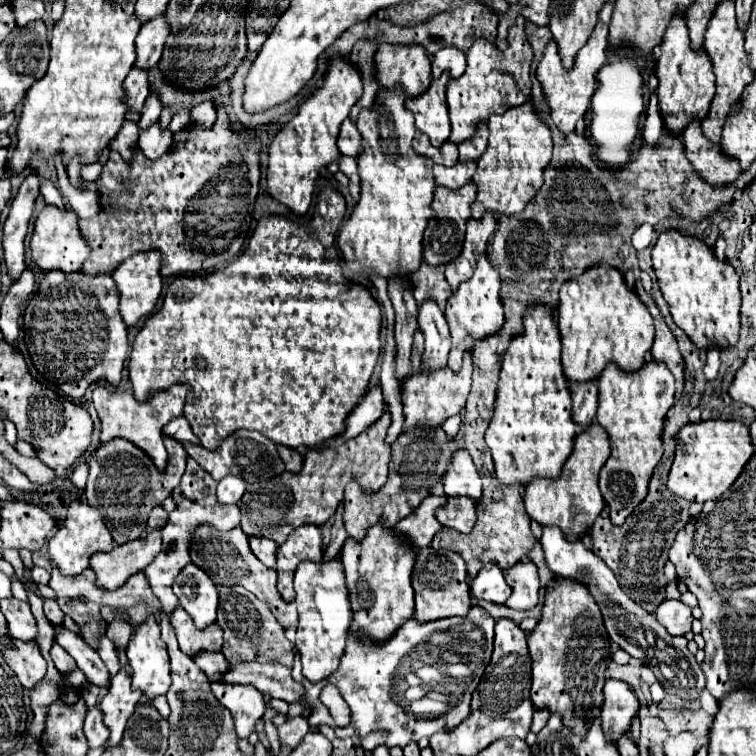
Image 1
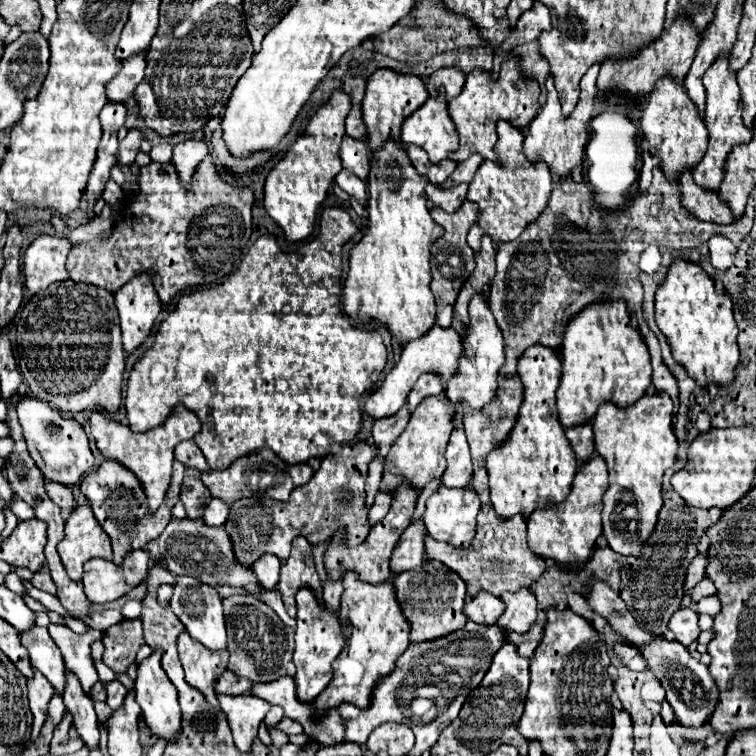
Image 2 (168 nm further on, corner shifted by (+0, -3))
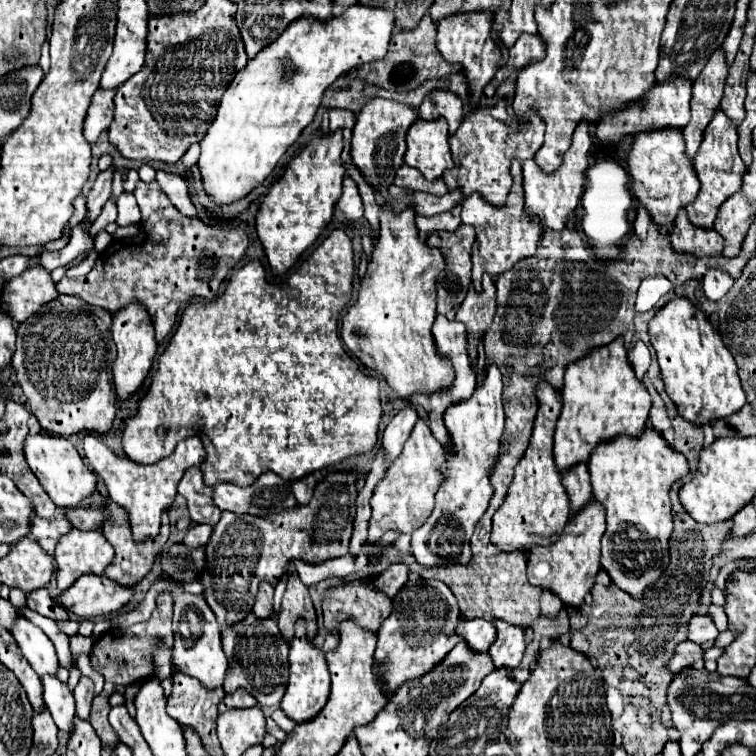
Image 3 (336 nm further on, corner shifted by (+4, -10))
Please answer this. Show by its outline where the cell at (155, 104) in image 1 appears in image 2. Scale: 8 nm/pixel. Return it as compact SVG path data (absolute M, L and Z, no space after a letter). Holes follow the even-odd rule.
M129 130L129 134L121 140L119 144L119 152L117 152L117 164L133 164L137 152L139 152L139 146L143 142L143 134L141 130Z

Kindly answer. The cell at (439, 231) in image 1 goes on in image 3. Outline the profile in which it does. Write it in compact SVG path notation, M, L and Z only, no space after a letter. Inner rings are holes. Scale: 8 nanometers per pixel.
M459 225L459 229L453 233L431 235L427 243L441 251L447 265L447 269L441 273L439 283L437 283L437 311L443 313L447 319L455 319L455 313L459 305L463 303L465 293L471 285L471 247L475 243L475 229L471 225Z

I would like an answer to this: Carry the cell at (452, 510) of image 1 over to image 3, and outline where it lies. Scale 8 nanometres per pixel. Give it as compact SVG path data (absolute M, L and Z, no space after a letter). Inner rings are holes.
M487 367L485 377L481 379L475 393L463 401L455 403L445 411L445 427L449 431L451 453L449 459L441 467L443 483L435 495L435 509L431 517L413 531L411 537L411 553L417 555L419 563L425 567L445 565L445 563L461 563L467 565L471 561L469 539L475 531L477 521L489 507L491 499L491 467L495 467L495 459L499 459L501 433L503 433L503 403L501 403L501 373L499 369ZM443 549L445 551L443 551ZM429 557L439 559L439 563L431 563Z

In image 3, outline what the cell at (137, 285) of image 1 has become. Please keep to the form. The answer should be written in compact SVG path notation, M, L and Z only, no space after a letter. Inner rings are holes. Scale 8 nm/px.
M135 303L135 305L127 305L117 315L113 315L111 337L117 345L117 359L113 363L113 383L115 383L117 403L123 403L143 387L145 377L151 371L153 359L157 353L155 331L153 331L153 325L151 325L151 319L149 319L149 313L145 311L145 307Z

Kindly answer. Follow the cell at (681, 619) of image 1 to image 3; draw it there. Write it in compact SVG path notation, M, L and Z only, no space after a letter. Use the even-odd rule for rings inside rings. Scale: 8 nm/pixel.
M697 615L689 623L689 641L695 641L699 645L705 645L707 641L715 641L719 635L719 629L715 627L713 619L707 615Z

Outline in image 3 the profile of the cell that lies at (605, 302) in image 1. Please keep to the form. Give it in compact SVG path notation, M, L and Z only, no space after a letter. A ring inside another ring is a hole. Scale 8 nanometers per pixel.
M615 339L613 343L595 349L589 357L567 367L561 403L563 409L557 421L553 447L555 465L561 473L589 461L593 449L605 441L611 441L619 435L639 439L647 427L651 409L651 397L629 365L623 339Z

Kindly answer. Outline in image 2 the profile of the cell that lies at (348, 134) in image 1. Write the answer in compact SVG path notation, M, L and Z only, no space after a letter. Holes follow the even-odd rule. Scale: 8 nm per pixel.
M345 136L343 144L341 144L341 152L339 152L341 160L343 160L343 168L357 174L361 180L367 180L367 172L369 172L369 150L365 146L363 140Z

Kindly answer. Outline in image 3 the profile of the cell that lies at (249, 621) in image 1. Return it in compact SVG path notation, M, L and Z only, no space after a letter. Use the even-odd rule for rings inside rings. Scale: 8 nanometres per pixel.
M249 615L245 621L227 627L223 631L223 651L229 659L229 669L223 685L227 695L237 689L245 689L257 699L261 707L277 705L281 701L289 679L289 645L281 639L275 619L255 619L255 615Z

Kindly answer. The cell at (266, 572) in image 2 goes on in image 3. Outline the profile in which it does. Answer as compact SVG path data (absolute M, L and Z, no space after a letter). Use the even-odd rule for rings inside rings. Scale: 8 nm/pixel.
M261 583L259 585L259 593L257 593L255 607L253 607L253 615L259 617L259 619L273 617L273 585L271 583Z

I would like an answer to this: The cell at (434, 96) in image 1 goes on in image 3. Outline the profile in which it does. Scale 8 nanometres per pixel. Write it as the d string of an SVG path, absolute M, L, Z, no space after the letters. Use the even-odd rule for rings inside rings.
M417 119L407 131L405 165L421 171L427 181L439 179L443 171L455 167L447 139L447 123L443 119Z

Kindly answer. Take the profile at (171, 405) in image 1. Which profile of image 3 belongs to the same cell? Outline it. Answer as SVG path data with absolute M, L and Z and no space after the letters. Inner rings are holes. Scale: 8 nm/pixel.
M85 435L83 447L85 447L87 463L105 481L109 499L127 511L131 533L133 533L135 541L155 539L159 535L161 515L173 507L173 501L177 495L177 485L179 485L179 479L183 477L183 471L187 471L189 467L201 465L205 459L205 449L203 449L199 437L189 437L189 439L181 441L173 455L161 459L155 465L139 465L127 457L115 455L97 435Z

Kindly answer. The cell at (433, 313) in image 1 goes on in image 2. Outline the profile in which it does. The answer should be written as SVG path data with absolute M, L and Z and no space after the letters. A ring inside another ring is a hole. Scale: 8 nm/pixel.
M425 372L419 376L415 388L409 392L409 412L415 410L415 406L425 398L425 396L439 396L443 394L441 386L441 376L435 376L433 372Z

